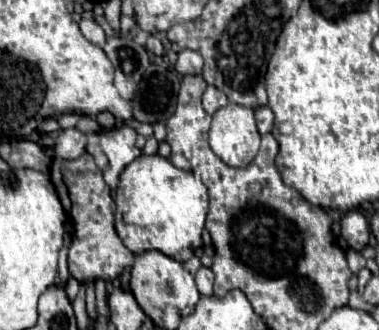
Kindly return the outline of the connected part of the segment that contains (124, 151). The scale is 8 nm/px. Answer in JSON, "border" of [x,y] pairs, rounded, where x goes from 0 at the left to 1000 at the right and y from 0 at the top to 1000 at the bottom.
{"border":[[[319,382],[288,406],[245,406],[235,430],[261,442],[282,473],[282,509],[272,515],[272,539],[293,576],[309,576],[314,533],[340,491],[372,473],[372,455],[356,442],[361,400],[346,382]]]}

